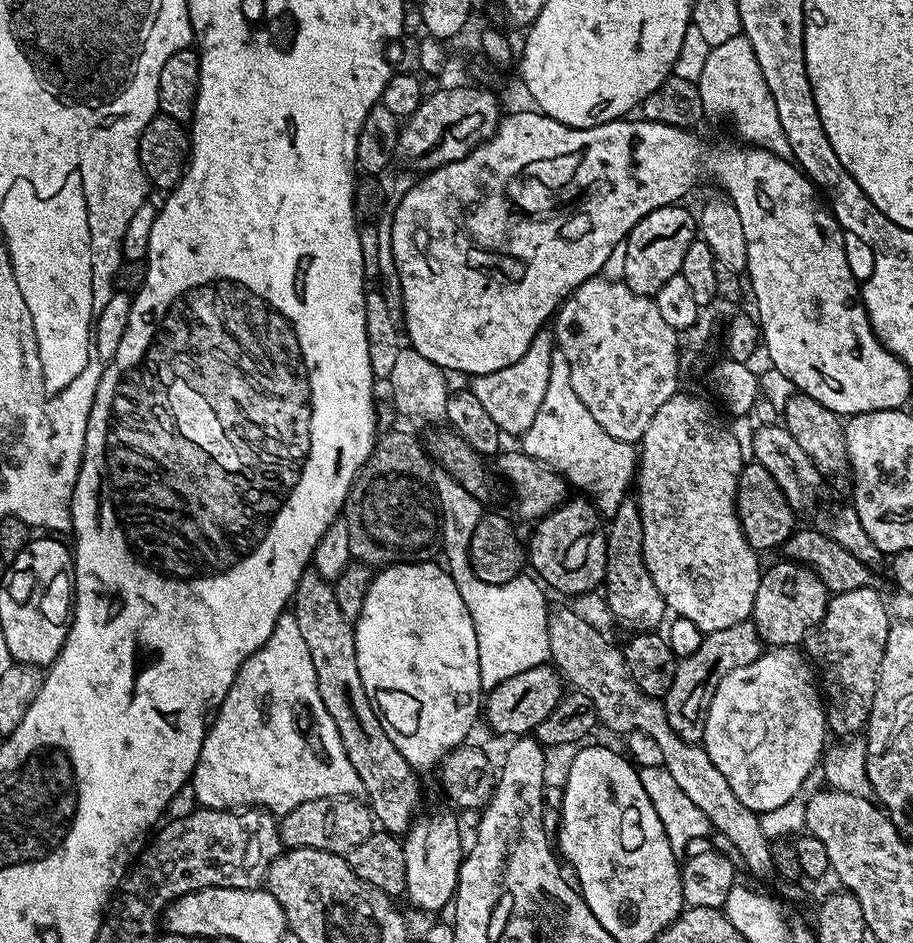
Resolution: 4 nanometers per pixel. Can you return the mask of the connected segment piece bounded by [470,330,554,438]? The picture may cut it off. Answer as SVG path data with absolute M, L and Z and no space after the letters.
M542 330L534 338L534 342L530 342L530 350L526 350L526 354L522 354L522 358L518 358L518 362L506 366L506 370L494 370L494 374L471 377L470 391L474 394L474 398L478 398L478 402L482 402L482 406L486 406L486 414L490 414L490 418L494 418L501 433L508 435L509 432L510 435L520 438L523 437L526 430L530 430L530 422L534 422L534 414L538 414L538 406L542 406L542 398L546 398L546 386L550 386L553 351L553 333Z

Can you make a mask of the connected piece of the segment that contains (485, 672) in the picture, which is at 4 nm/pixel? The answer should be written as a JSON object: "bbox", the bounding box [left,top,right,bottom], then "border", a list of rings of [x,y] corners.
{"bbox":[432,466,550,690],"border":[[[439,466],[433,467],[432,485],[436,488],[436,502],[440,505],[439,547],[442,552],[444,548],[443,563],[450,578],[454,578],[454,586],[458,586],[458,594],[462,594],[462,602],[466,602],[466,610],[470,610],[474,634],[478,634],[480,687],[487,690],[498,686],[498,682],[506,682],[506,678],[513,678],[514,674],[521,674],[527,668],[536,667],[549,659],[547,618],[550,601],[544,597],[545,589],[528,574],[518,575],[505,584],[482,582],[482,578],[474,574],[468,547],[474,526],[478,526],[478,522],[484,517],[485,505]]]}

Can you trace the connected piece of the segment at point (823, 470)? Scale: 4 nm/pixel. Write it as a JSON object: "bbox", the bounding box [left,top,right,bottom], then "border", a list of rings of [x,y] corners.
{"bbox":[782,392,852,493],"border":[[[796,392],[782,410],[782,424],[790,430],[790,434],[794,434],[794,439],[798,446],[802,446],[806,458],[814,462],[823,483],[827,487],[829,484],[836,492],[847,493],[852,482],[852,467],[846,454],[845,421],[826,406],[822,406],[822,402],[810,398],[804,392]]]}

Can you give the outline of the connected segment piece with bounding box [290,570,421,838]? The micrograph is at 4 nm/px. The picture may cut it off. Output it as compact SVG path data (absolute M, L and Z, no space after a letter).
M309 570L302 574L302 578L296 587L296 595L290 601L290 611L298 622L298 631L306 646L310 650L310 658L314 661L314 674L318 678L318 695L322 698L322 706L334 718L334 726L338 726L338 734L342 738L342 746L350 758L350 766L358 774L358 778L364 787L363 795L366 803L372 809L375 823L385 832L391 832L393 836L400 838L412 827L412 821L416 819L420 808L420 780L417 769L412 768L402 754L390 742L388 729L372 700L366 694L366 686L362 686L362 674L358 674L358 654L356 653L356 629L353 621L342 614L338 602L334 598L334 587L329 581L323 580L315 570Z

